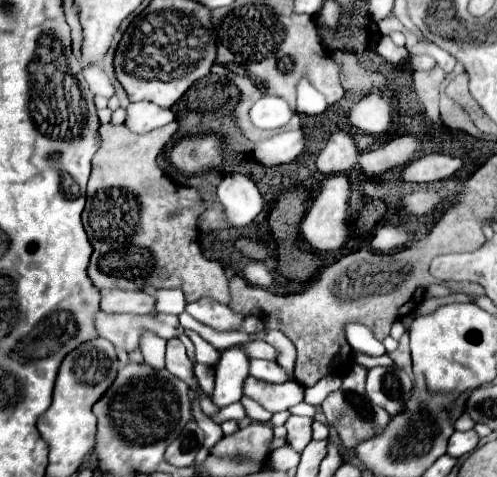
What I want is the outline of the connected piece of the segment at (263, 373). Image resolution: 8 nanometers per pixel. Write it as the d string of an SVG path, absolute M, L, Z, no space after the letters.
M264 359L250 361L250 375L256 379L262 379L262 381L272 381L272 383L288 381L286 373L274 361L264 361Z

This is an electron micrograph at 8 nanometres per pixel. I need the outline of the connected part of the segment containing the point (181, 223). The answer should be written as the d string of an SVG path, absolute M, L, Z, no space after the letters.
M170 123L170 125L164 125L164 127L158 127L150 133L144 133L144 135L138 135L138 133L132 133L128 131L124 125L104 125L100 129L100 139L102 139L102 145L98 149L98 153L94 155L92 159L92 175L88 179L88 191L86 191L86 207L84 207L84 213L82 213L82 223L84 223L84 229L88 233L88 239L94 247L94 253L92 253L92 259L90 259L90 267L88 267L88 277L92 279L92 283L98 287L98 289L144 289L148 285L152 287L184 287L184 295L186 295L186 301L196 301L196 299L202 299L202 297L210 297L210 299L216 299L218 303L228 303L228 279L224 275L224 269L218 261L210 261L202 255L200 247L196 245L196 237L198 237L198 229L196 229L196 219L200 217L200 213L204 211L204 199L202 199L202 193L194 187L182 187L165 172L156 165L156 157L160 155L162 147L170 141L170 137L176 133L178 129L178 123Z

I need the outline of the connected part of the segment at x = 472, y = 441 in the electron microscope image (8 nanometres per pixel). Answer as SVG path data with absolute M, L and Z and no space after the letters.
M454 431L450 437L450 443L448 443L448 455L460 459L462 455L468 455L470 451L474 451L476 445L478 445L476 431L466 431L466 433Z

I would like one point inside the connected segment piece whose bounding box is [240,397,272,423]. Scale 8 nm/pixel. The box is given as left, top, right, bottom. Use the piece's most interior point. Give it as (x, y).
(254, 412)

